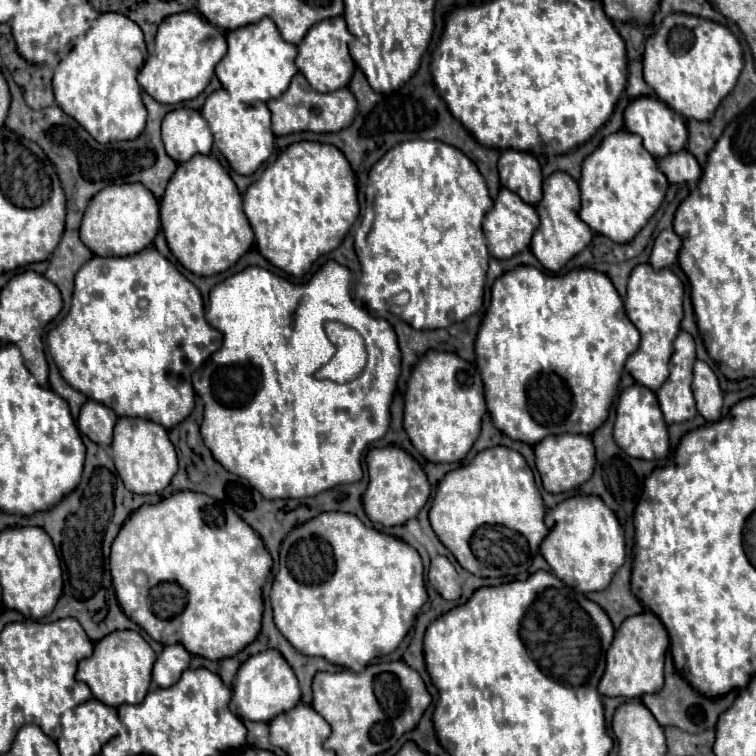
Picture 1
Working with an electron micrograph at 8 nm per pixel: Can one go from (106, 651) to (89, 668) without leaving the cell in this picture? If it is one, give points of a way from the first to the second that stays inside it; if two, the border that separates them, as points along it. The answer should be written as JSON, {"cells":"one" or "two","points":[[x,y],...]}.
{"cells":"one","points":[[91,665]]}

